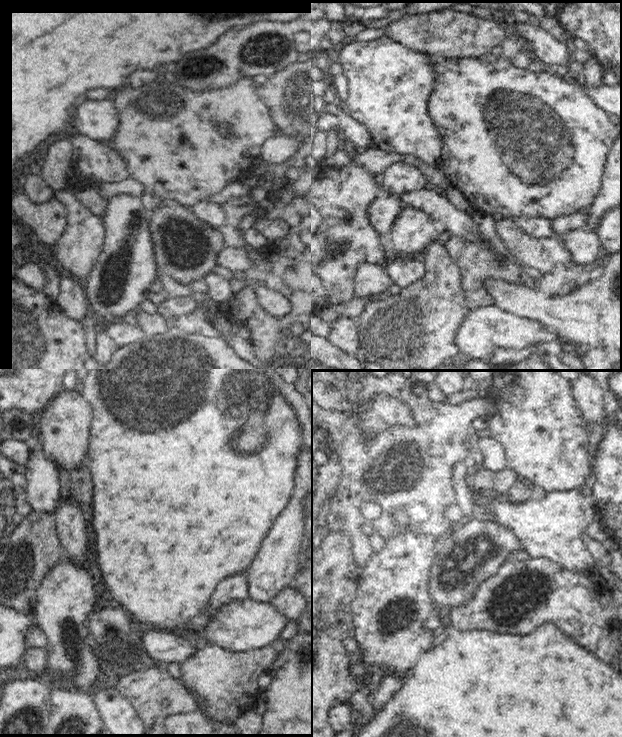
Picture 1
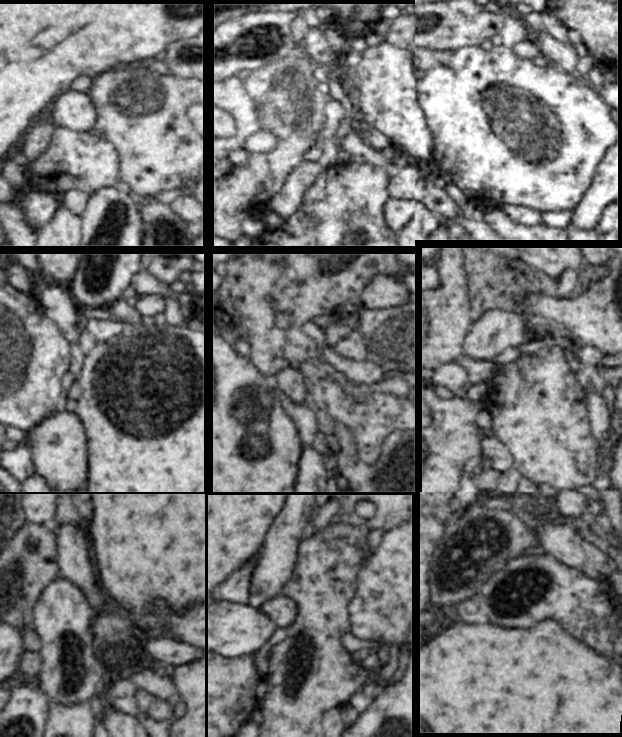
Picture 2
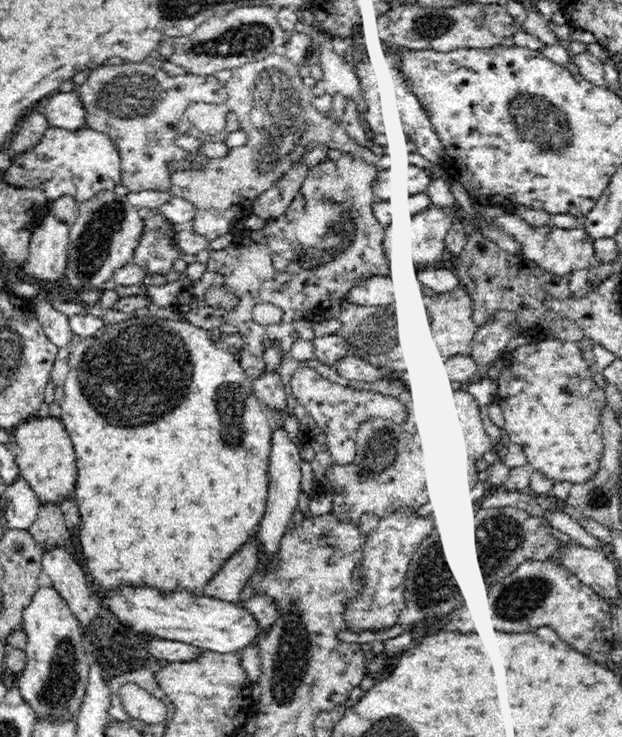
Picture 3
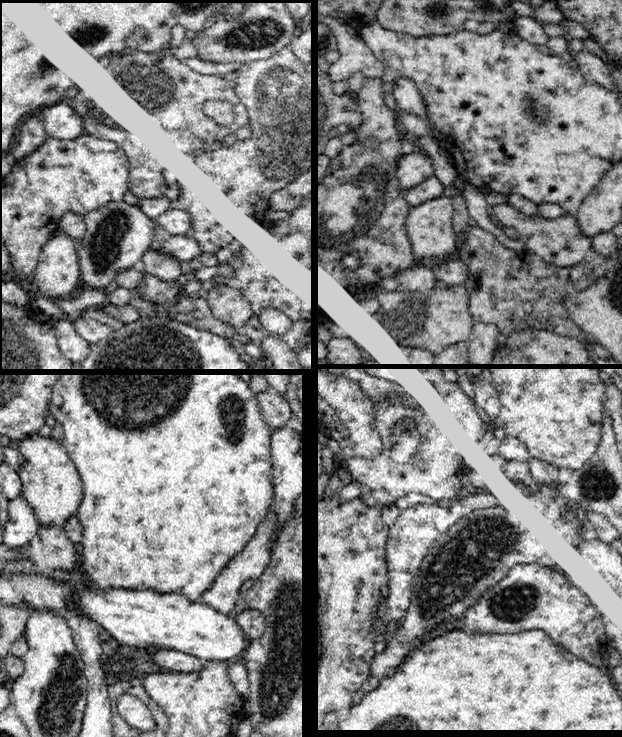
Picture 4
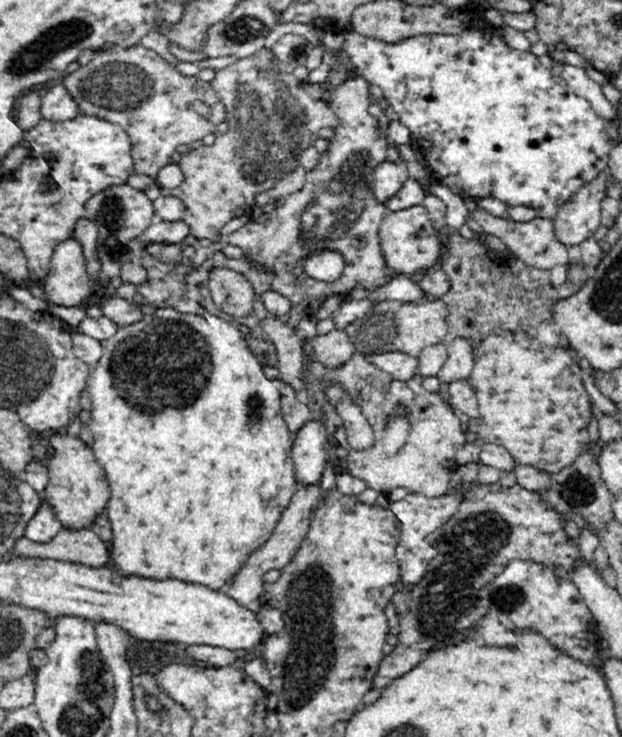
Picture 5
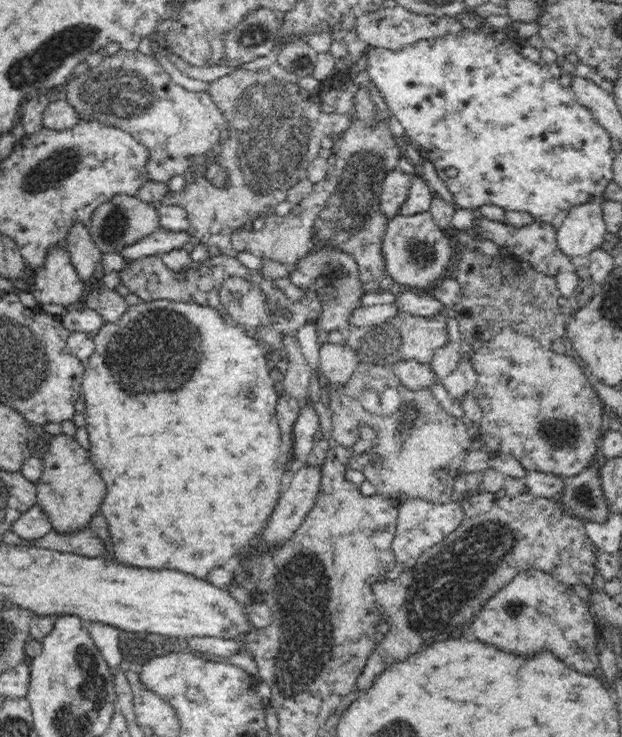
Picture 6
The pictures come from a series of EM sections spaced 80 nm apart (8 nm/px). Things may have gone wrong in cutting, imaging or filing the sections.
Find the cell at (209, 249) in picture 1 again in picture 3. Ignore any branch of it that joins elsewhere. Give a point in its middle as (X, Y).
(156, 253)

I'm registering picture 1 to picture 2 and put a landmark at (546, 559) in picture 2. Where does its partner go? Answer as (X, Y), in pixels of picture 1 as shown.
(542, 567)

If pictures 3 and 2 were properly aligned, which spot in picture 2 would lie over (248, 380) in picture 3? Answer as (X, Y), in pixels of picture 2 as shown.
(270, 385)

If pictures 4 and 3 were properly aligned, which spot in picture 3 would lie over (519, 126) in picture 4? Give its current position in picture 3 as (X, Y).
(520, 135)

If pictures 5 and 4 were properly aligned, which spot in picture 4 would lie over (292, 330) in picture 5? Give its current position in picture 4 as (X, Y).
(293, 347)

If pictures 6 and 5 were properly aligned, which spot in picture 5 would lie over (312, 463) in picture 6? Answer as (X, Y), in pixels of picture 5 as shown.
(319, 470)

